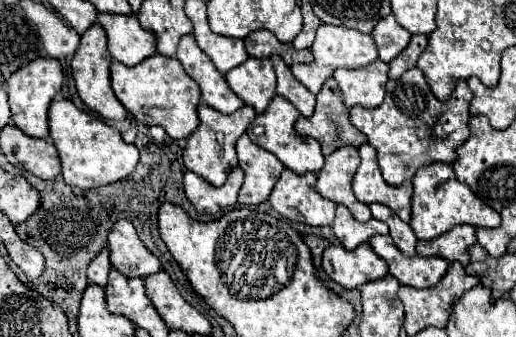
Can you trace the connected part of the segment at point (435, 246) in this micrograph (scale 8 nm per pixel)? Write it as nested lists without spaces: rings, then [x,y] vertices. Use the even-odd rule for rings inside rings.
[[[455,225],[451,231],[443,233],[441,237],[433,241],[419,241],[417,243],[417,255],[421,257],[441,257],[447,259],[447,263],[459,261],[463,267],[469,263],[469,247],[475,245],[475,227],[471,225]]]

